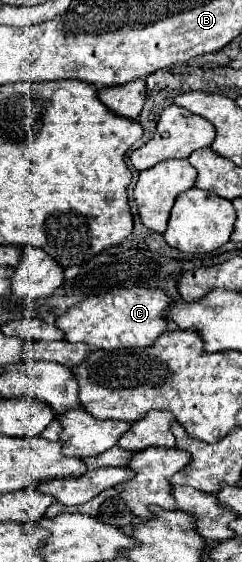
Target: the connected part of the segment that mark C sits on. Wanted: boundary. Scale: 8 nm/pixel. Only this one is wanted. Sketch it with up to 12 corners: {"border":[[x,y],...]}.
{"border":[[114,289],[56,319],[70,343],[150,347],[162,289]]}

